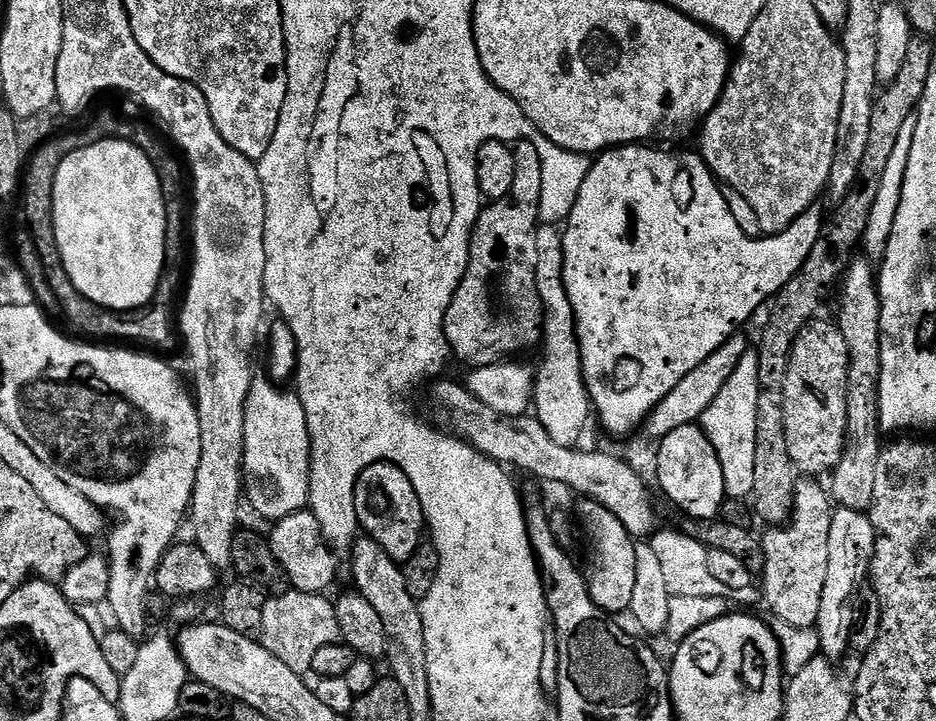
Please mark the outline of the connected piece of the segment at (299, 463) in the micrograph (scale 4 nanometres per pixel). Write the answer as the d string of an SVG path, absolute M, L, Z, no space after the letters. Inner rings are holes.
M267 374L253 375L250 382L250 394L246 398L246 434L244 435L244 466L249 477L261 480L272 488L256 488L252 492L252 504L268 519L275 522L295 512L308 508L310 490L310 462L312 461L312 443L310 430L306 422L306 410L295 391L283 392L272 377Z

